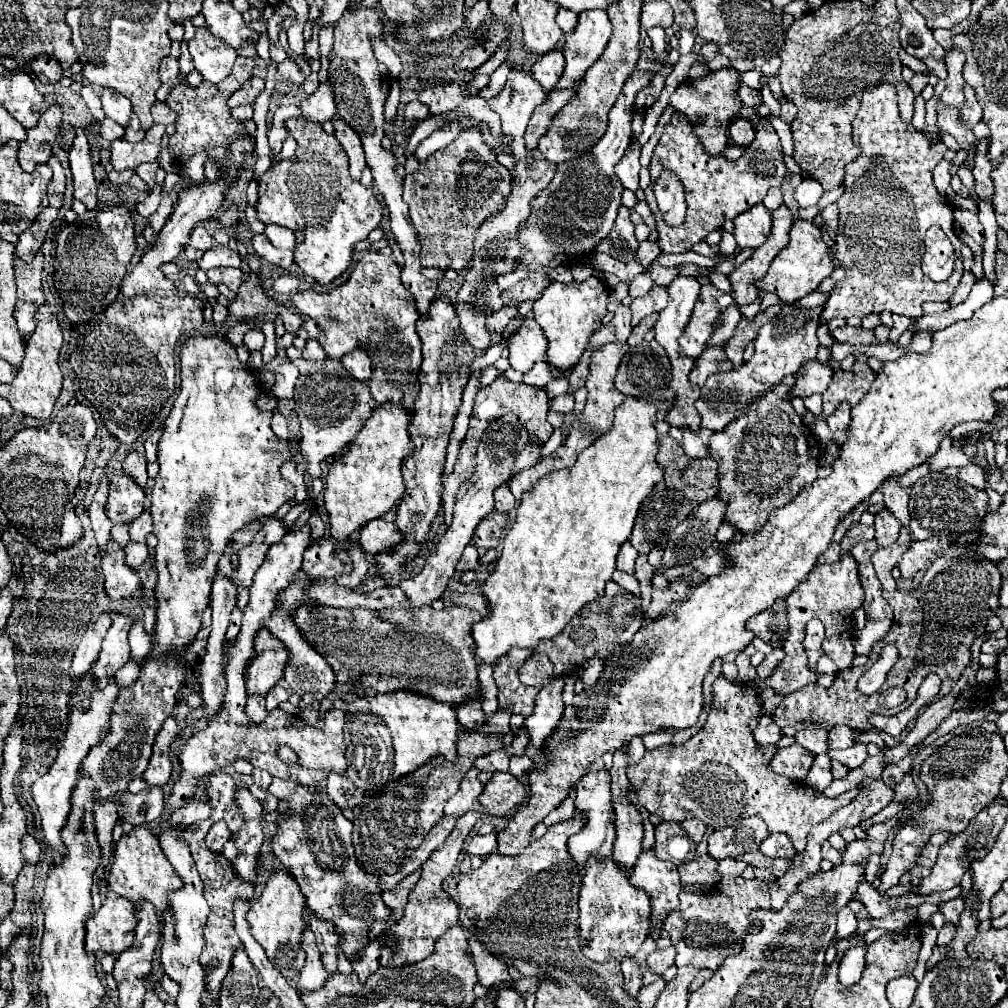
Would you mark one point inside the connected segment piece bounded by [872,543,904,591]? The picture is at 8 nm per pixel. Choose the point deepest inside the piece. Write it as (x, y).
(884, 560)

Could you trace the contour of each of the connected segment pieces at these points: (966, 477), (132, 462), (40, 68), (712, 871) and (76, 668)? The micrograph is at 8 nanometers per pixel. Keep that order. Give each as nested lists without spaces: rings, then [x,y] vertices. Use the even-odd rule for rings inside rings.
[[[968,465],[968,467],[962,467],[962,469],[944,469],[944,473],[948,477],[954,477],[954,479],[960,479],[960,481],[966,481],[968,485],[976,487],[976,489],[986,489],[986,477],[984,477],[984,471],[976,465]]]
[[[134,445],[132,453],[124,459],[122,465],[124,465],[124,473],[130,475],[136,481],[136,485],[140,485],[148,493],[150,487],[148,487],[147,460],[142,445]]]
[[[44,57],[44,59],[36,59],[30,63],[32,73],[40,79],[40,83],[56,83],[62,79],[62,69],[58,65],[56,59]]]
[[[704,839],[696,847],[696,857],[690,863],[686,863],[686,865],[678,865],[680,883],[682,885],[694,885],[694,887],[716,885],[720,881],[720,875],[718,875],[716,867],[718,867],[718,861],[708,855],[706,839]]]
[[[100,615],[98,621],[86,629],[86,635],[84,635],[80,647],[76,649],[74,659],[72,659],[72,677],[74,677],[72,693],[74,693],[76,685],[78,685],[76,681],[78,681],[82,675],[88,675],[88,673],[92,671],[94,663],[98,661],[100,645],[102,645],[102,639],[104,639],[106,631],[110,629],[110,623],[112,623],[112,619],[110,619],[108,615]]]

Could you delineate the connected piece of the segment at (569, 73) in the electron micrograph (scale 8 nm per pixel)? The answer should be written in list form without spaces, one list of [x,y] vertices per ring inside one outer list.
[[[588,11],[580,13],[578,25],[570,37],[564,41],[566,69],[554,89],[572,89],[576,87],[588,67],[602,55],[612,33],[612,23],[608,21],[606,11]]]

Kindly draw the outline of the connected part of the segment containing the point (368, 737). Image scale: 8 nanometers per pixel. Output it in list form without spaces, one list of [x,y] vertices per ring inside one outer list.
[[[408,691],[360,697],[346,711],[346,777],[358,789],[372,791],[372,781],[376,785],[396,781],[440,755],[456,761],[458,729],[456,711],[450,705],[428,701],[428,697],[416,697]]]

